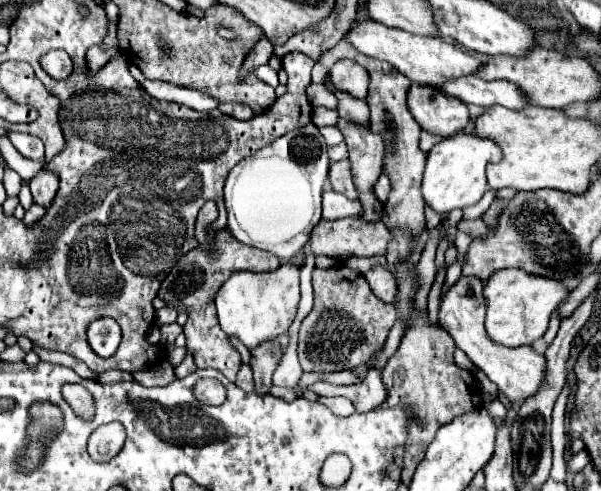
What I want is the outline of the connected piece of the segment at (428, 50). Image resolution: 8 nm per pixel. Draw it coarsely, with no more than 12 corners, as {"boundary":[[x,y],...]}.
{"boundary":[[365,20],[345,36],[411,82],[441,86],[483,60],[455,44]]}

